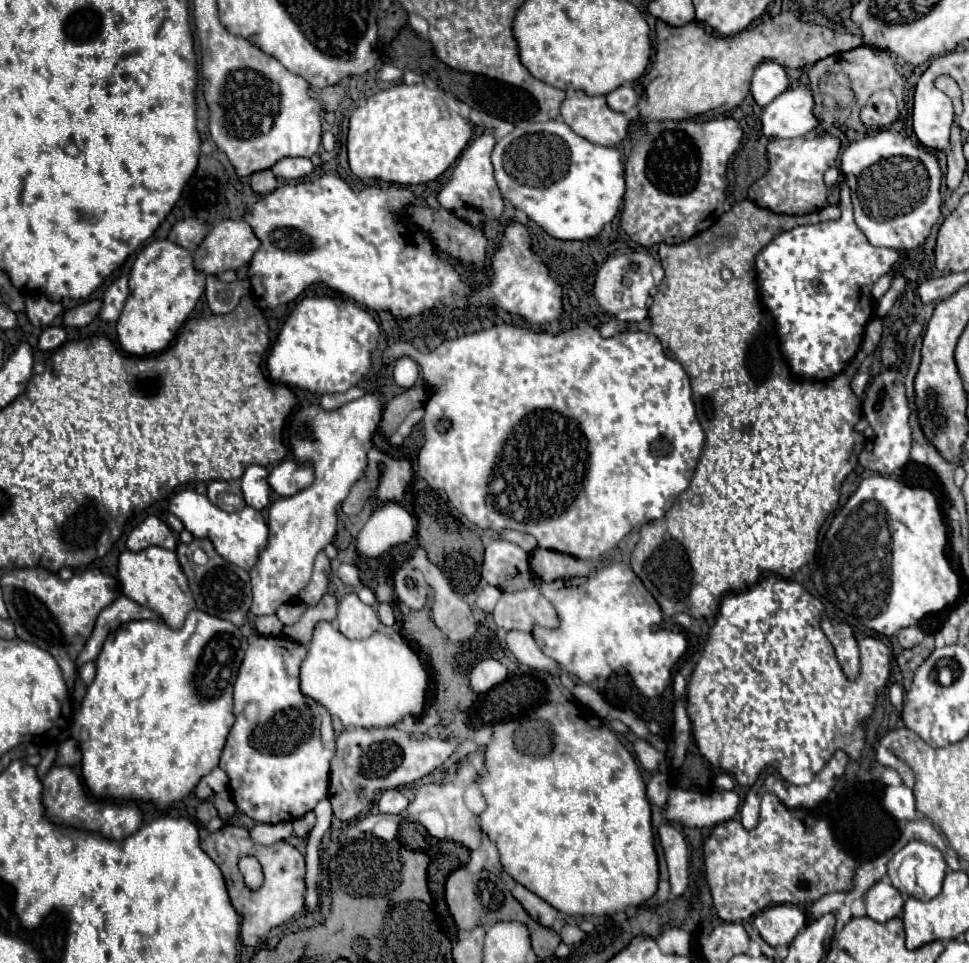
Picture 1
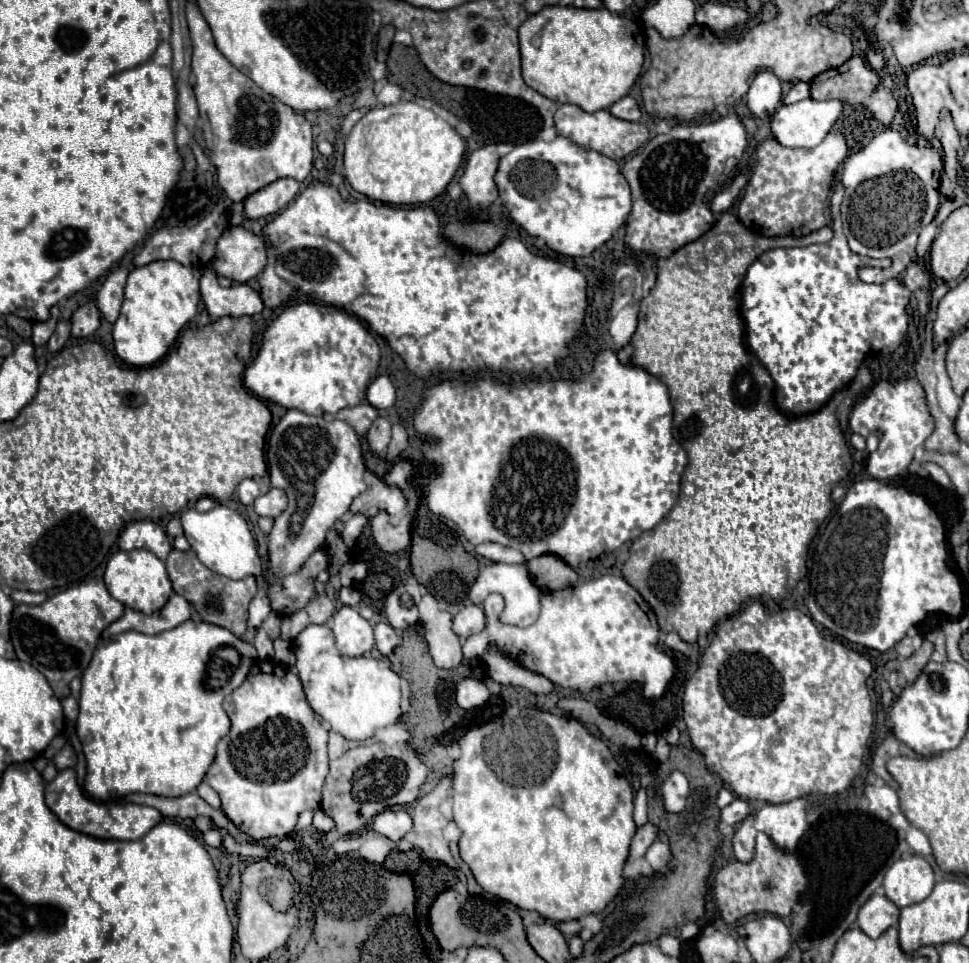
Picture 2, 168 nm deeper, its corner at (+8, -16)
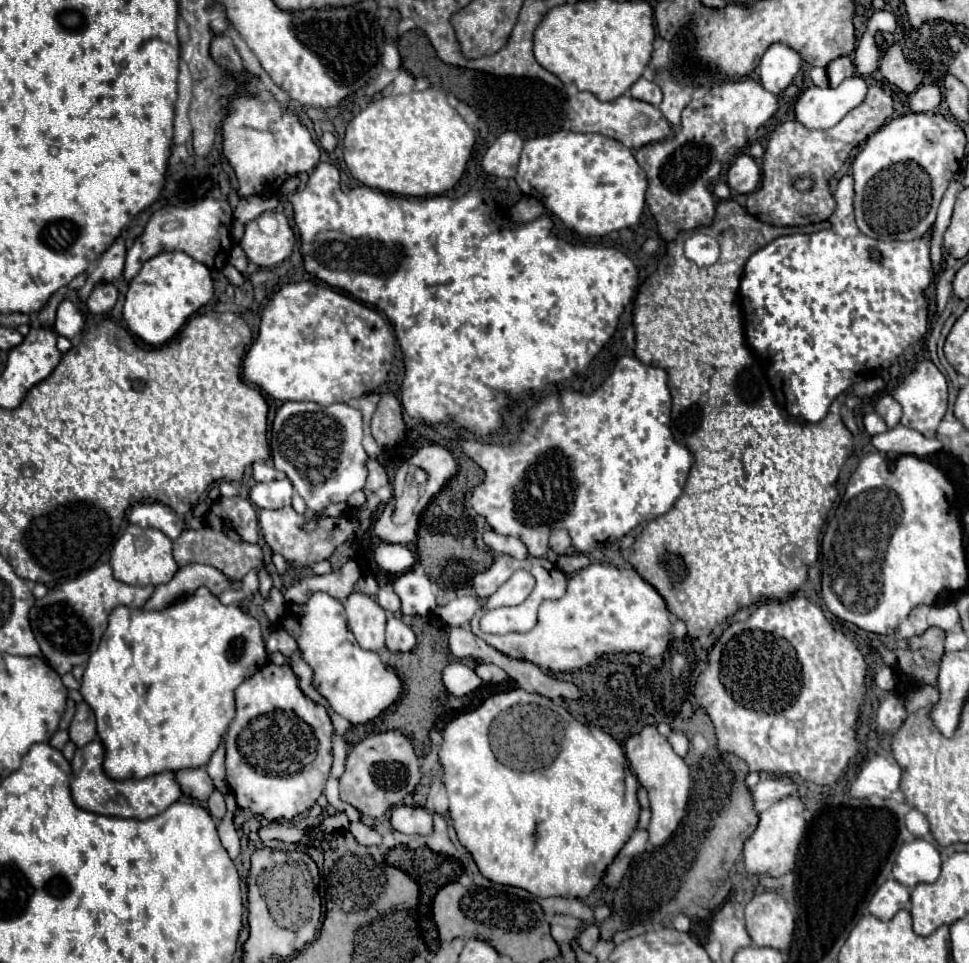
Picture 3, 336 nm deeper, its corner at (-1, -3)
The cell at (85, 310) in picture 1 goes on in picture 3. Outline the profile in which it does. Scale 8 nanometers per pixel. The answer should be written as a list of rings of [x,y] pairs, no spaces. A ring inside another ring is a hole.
[[[98,283],[98,287],[92,289],[86,305],[92,313],[106,313],[116,305],[118,291],[112,283]]]

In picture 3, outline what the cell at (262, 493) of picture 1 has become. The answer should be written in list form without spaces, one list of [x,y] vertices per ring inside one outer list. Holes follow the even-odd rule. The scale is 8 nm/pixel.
[[[254,463],[254,479],[256,481],[274,481],[286,477],[282,471],[274,469],[270,463]]]

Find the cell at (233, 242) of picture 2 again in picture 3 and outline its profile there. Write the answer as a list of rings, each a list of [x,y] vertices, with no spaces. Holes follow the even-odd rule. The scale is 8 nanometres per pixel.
[[[272,211],[272,221],[272,229],[260,229],[258,219],[250,221],[240,241],[240,247],[244,249],[246,257],[262,267],[272,267],[288,259],[296,245],[296,235],[286,215]]]

